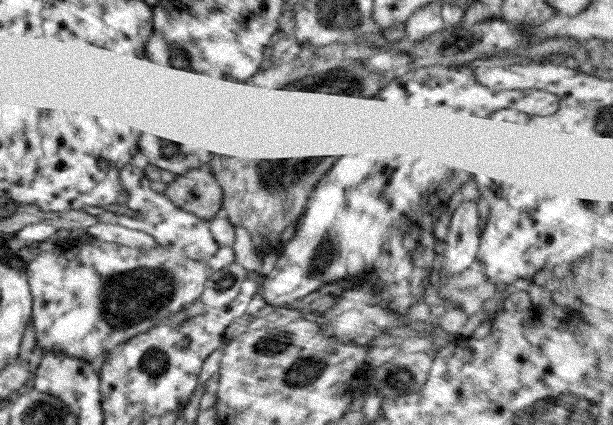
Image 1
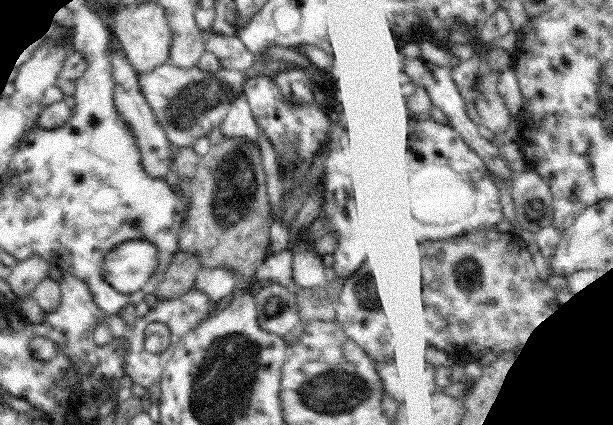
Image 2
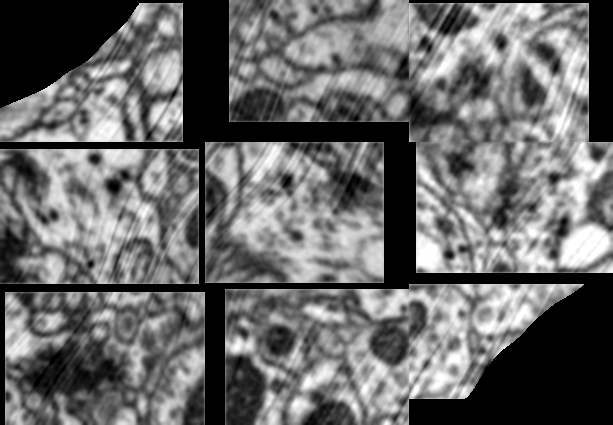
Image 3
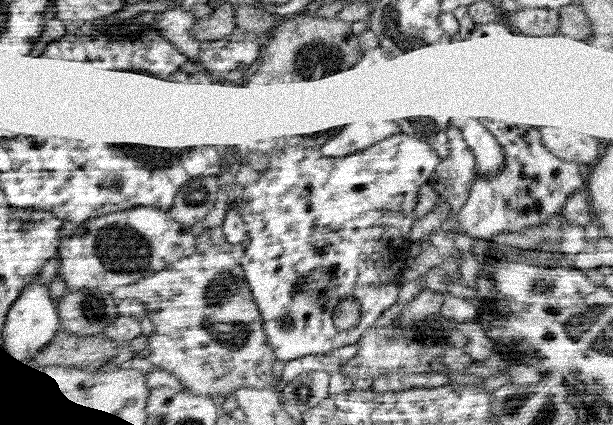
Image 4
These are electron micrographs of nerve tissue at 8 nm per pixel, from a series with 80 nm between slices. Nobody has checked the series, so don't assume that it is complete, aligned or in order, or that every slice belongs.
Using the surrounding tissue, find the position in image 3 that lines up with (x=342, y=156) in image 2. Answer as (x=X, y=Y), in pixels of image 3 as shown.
(x=333, y=216)

